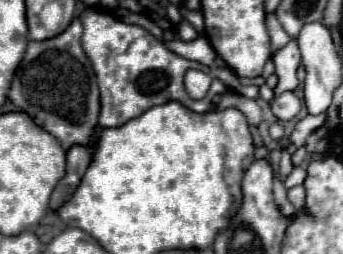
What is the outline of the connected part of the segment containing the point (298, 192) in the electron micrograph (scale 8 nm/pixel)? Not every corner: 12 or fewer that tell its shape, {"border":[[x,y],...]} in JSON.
{"border":[[304,186],[288,190],[288,200],[296,212],[304,212],[306,208]]}

